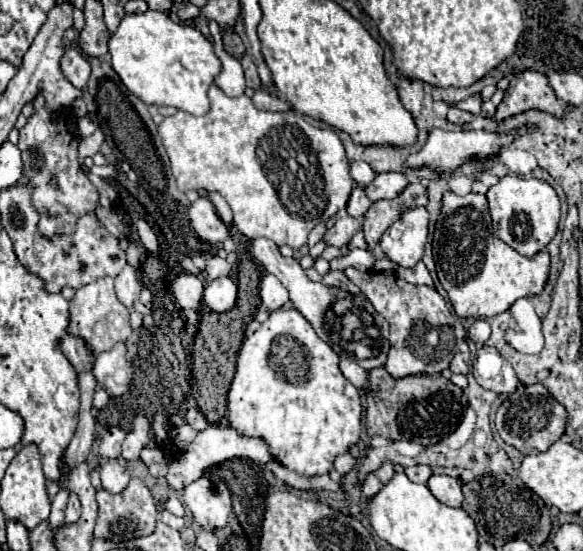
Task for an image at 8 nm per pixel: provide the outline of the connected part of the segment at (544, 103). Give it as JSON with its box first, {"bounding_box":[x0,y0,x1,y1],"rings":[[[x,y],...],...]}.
{"bounding_box":[496,70,564,120],"rings":[[[524,70],[510,80],[510,86],[496,110],[496,120],[526,112],[530,108],[550,112],[558,118],[564,116],[564,106],[554,96],[554,90],[548,84],[548,78],[536,70]]]}

